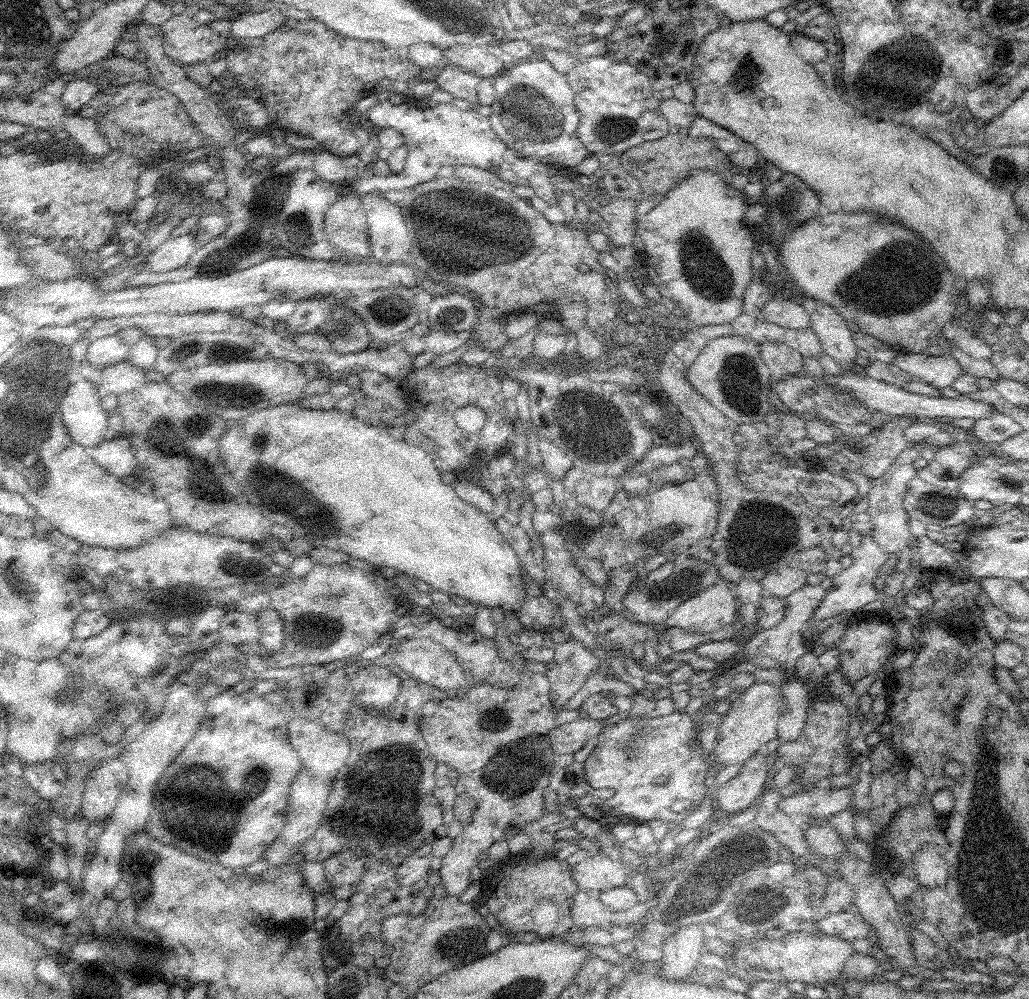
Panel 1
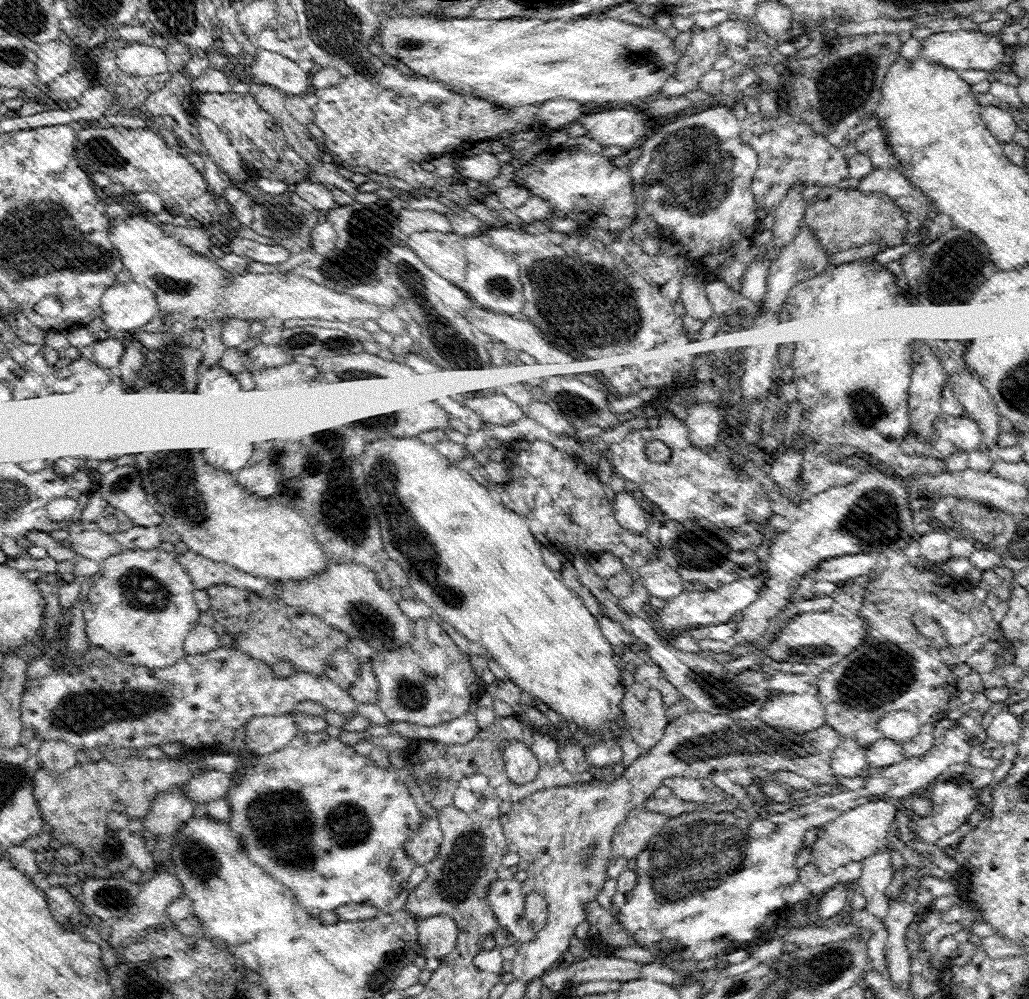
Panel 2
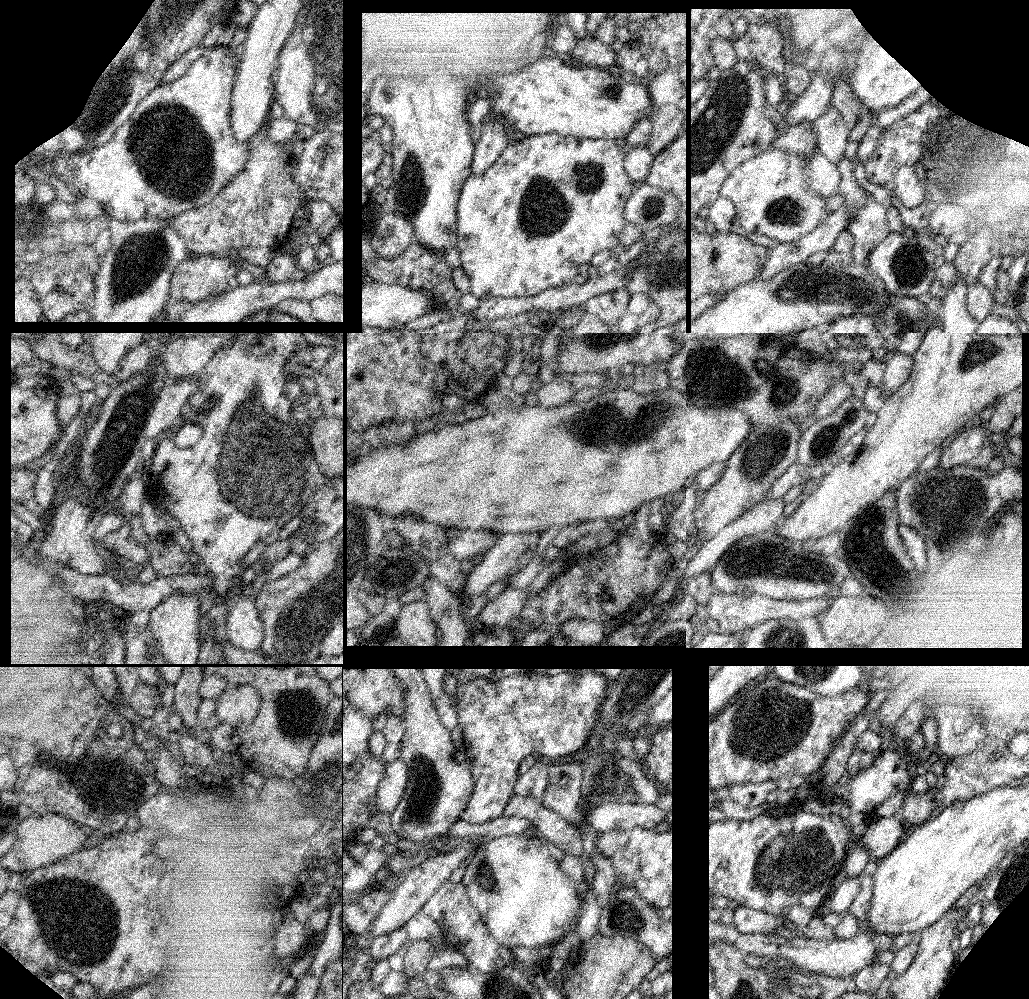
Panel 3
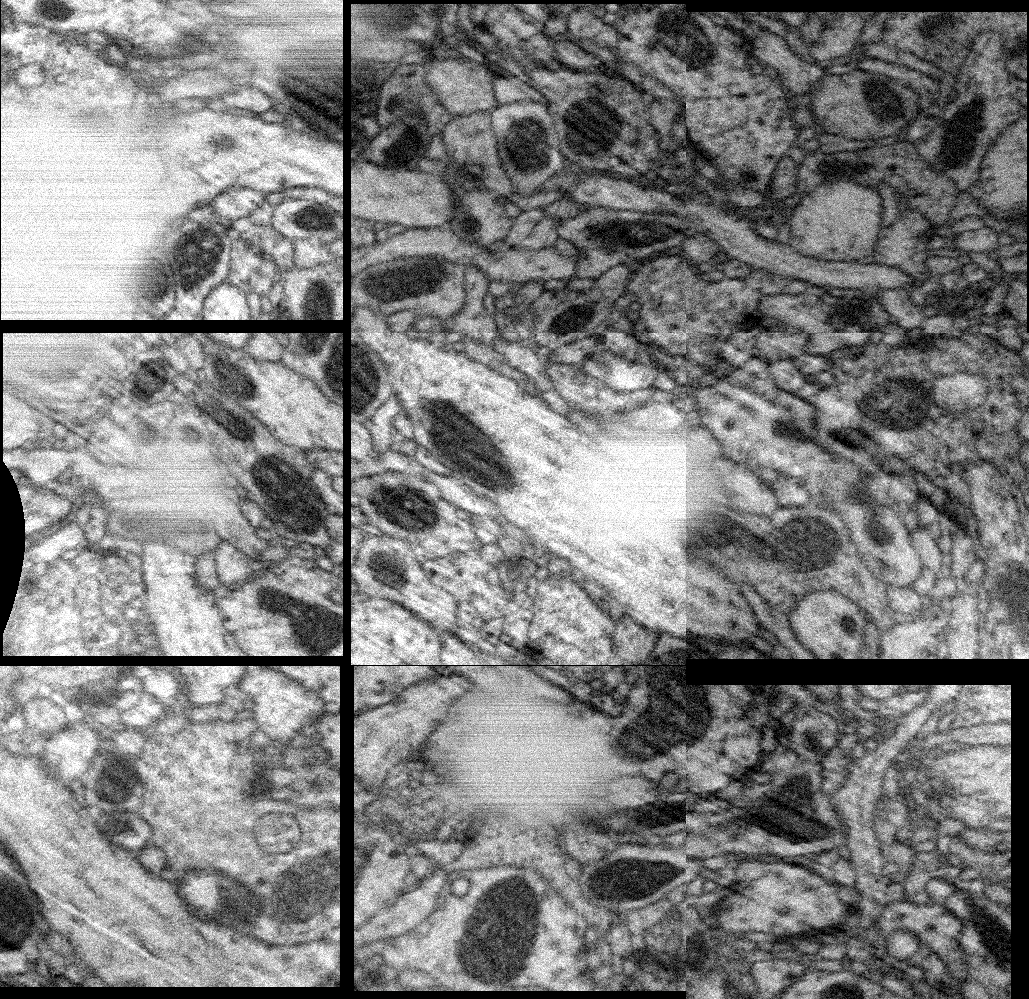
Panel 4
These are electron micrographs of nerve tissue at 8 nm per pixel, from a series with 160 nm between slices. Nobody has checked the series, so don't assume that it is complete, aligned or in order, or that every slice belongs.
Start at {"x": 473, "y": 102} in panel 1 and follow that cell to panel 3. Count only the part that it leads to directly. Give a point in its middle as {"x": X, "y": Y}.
{"x": 880, "y": 837}

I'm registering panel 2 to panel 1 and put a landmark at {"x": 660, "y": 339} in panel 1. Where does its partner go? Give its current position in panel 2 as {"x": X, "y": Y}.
{"x": 796, "y": 470}

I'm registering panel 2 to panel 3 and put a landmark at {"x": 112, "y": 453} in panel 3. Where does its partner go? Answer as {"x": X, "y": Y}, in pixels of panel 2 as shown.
{"x": 771, "y": 983}

